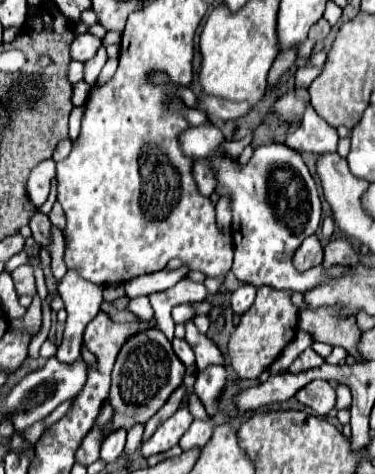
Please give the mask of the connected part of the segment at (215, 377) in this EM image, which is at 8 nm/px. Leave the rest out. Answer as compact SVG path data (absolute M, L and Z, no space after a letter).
M216 364L206 366L202 372L198 372L194 392L198 394L198 398L202 400L202 404L206 406L206 412L210 416L216 414L216 398L220 396L226 378L228 378L228 374L226 374L224 366L216 366Z

